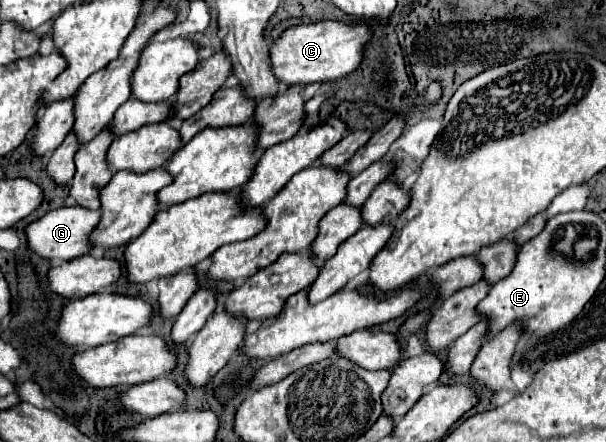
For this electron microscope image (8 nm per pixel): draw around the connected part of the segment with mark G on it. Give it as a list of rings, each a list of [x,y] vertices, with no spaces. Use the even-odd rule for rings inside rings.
[[[61,207],[55,211],[49,211],[45,217],[41,217],[39,221],[33,221],[27,227],[27,239],[29,239],[29,247],[45,257],[45,259],[53,259],[53,261],[73,261],[81,255],[87,255],[93,245],[89,241],[89,235],[93,233],[93,229],[97,227],[97,223],[101,221],[101,211],[91,211],[85,207]]]

